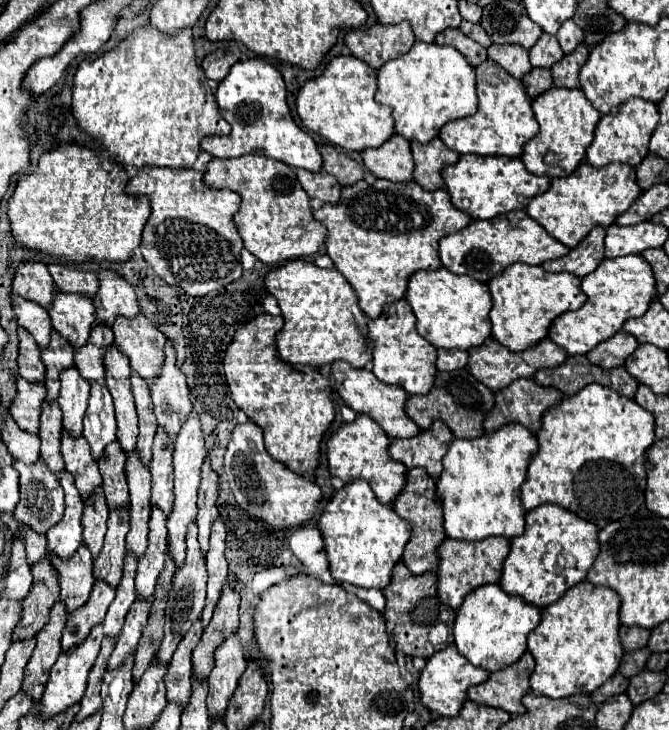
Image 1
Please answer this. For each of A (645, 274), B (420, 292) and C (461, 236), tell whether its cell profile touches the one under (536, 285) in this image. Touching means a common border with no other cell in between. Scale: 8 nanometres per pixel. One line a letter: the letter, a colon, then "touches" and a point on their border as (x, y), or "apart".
A: touches (570, 309)
B: touches (490, 309)
C: touches (511, 264)

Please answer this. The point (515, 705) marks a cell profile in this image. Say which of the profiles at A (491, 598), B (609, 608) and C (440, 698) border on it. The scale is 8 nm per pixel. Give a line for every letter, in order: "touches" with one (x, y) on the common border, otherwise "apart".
A: touches (509, 664)
B: touches (532, 669)
C: touches (476, 684)

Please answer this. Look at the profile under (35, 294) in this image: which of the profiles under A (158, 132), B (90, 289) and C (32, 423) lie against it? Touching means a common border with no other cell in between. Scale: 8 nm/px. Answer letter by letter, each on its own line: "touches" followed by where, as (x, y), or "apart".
A: apart
B: touches (51, 277)
C: apart

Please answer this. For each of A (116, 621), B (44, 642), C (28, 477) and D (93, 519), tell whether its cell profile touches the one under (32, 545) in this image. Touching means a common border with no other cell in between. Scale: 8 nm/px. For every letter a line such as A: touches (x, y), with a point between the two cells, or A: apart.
A: apart
B: apart
C: touches (27, 526)
D: apart

